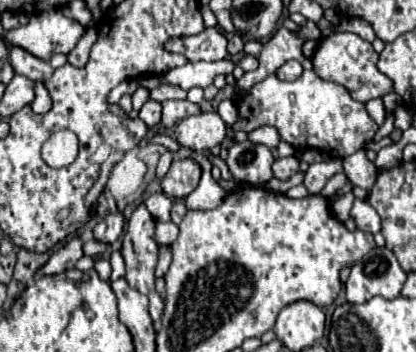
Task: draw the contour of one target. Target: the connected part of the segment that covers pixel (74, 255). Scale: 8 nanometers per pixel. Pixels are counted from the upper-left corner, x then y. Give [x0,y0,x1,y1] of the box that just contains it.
[36,237,82,275]

